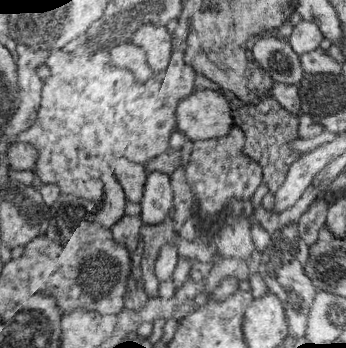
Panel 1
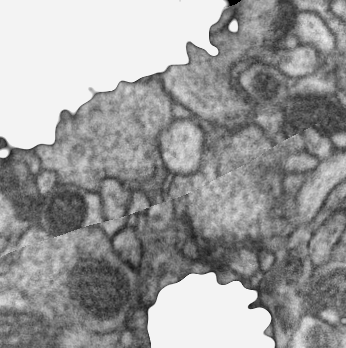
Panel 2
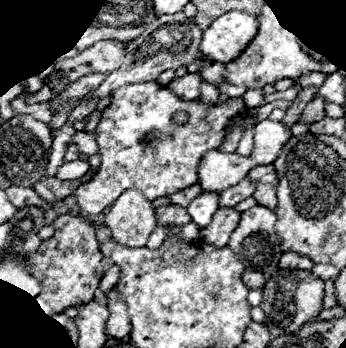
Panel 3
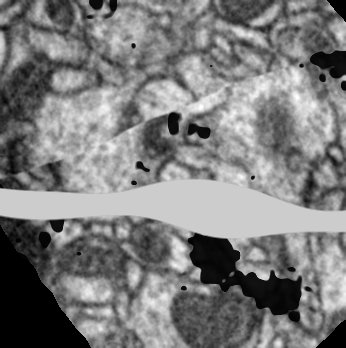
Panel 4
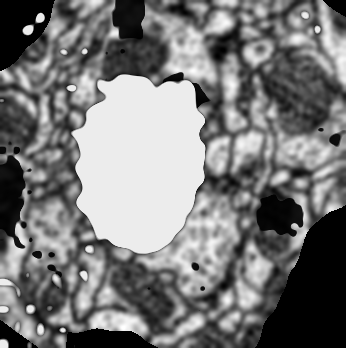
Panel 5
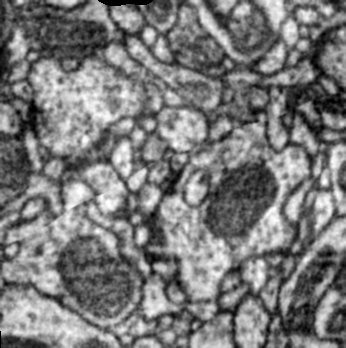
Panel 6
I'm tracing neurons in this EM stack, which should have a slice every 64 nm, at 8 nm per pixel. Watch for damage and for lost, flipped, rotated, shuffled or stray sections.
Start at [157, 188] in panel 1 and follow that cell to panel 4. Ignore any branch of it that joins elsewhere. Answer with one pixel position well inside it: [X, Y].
[193, 155]

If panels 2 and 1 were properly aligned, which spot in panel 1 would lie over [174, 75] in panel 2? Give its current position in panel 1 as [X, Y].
[195, 45]

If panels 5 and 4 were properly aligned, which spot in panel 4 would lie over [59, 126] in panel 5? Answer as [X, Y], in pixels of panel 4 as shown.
[229, 48]

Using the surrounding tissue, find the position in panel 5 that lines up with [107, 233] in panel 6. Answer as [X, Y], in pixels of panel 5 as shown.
[273, 120]

